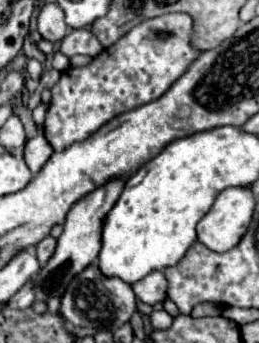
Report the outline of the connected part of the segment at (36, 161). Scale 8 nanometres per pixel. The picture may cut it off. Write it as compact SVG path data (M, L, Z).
M36 135L36 137L32 137L32 139L26 141L24 159L26 159L26 165L30 167L30 171L32 171L34 175L44 167L44 163L50 159L52 153L54 153L54 151L52 151L52 147L50 147L50 143L46 141L44 135Z

